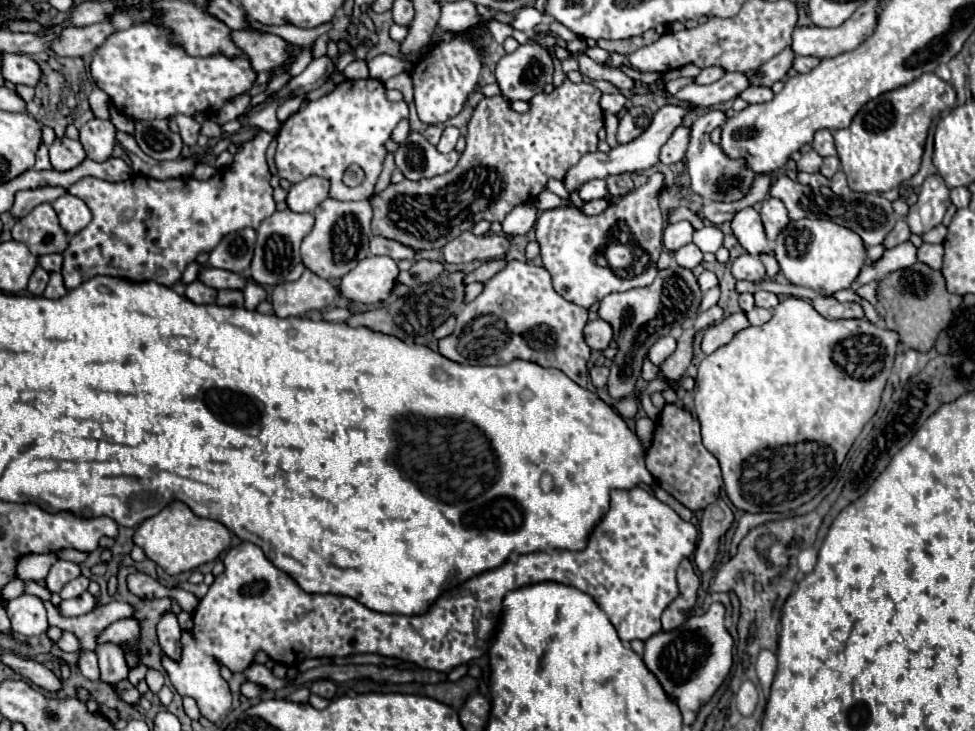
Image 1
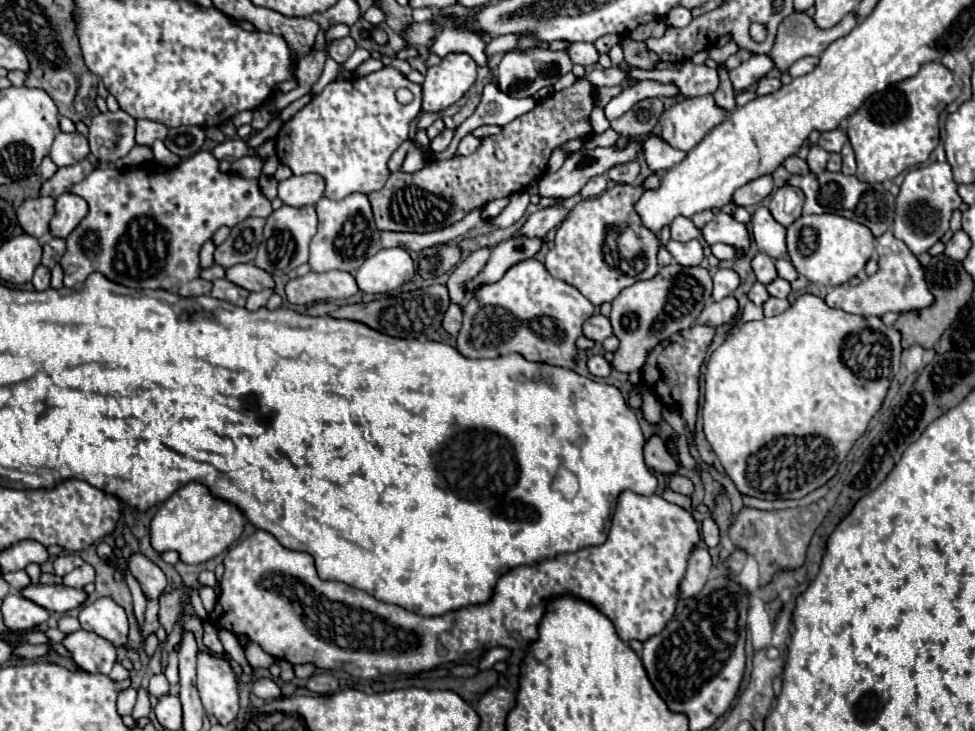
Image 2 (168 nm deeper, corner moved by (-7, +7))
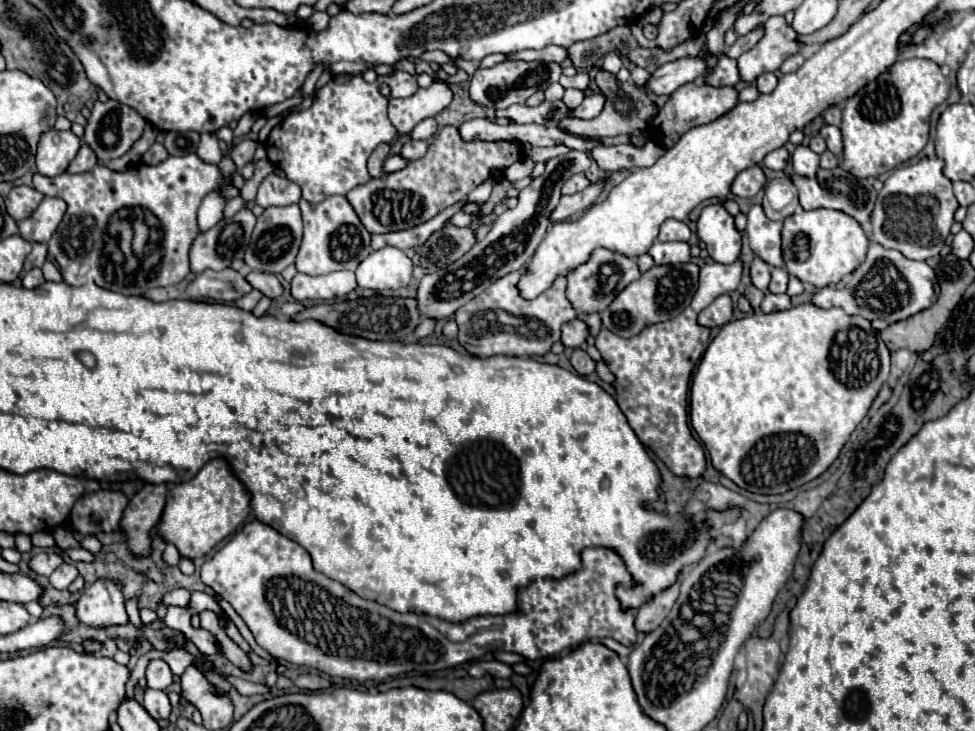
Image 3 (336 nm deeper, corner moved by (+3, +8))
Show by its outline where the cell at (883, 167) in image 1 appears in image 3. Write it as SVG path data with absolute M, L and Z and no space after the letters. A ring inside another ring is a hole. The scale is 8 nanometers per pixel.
M923 58L899 60L887 74L843 102L843 168L855 178L877 178L917 156L929 138L931 110L945 102L947 94L947 78L935 62Z

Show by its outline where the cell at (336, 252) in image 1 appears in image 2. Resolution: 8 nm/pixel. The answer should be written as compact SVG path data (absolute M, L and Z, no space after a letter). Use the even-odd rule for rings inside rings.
M347 195L341 201L331 201L323 197L315 205L315 209L317 209L319 225L311 241L311 255L309 255L311 271L325 273L337 269L337 271L355 273L367 257L375 255L381 249L379 229L375 227L371 205L365 195Z

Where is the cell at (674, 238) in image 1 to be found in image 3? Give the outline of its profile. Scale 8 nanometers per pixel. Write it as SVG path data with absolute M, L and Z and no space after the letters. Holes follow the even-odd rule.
M665 220L665 222L661 224L661 232L659 232L659 240L661 240L661 242L671 242L671 240L687 242L689 236L691 236L691 230L687 228L685 222Z

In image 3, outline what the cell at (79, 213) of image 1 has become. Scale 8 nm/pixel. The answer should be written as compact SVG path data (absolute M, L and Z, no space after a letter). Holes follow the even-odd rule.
M45 196L39 208L31 214L31 218L19 222L19 232L27 242L49 242L51 234L57 230L63 214L67 210L65 200Z

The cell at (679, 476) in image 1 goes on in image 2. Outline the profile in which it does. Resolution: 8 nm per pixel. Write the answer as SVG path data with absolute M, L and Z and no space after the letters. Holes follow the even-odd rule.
M673 477L669 487L671 487L675 493L681 493L681 495L691 495L691 493L693 493L693 483L691 483L687 477Z

